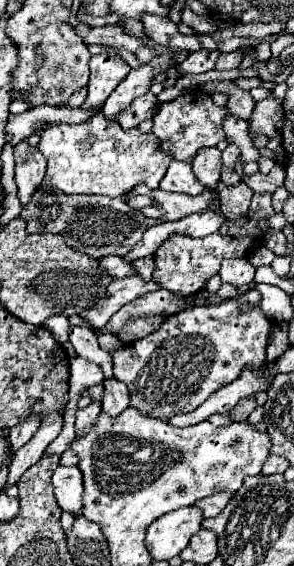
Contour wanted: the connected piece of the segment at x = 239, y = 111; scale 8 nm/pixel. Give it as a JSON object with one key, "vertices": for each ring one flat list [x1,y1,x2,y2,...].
{"vertices":[[206,82,202,86,202,90,206,90,208,94,214,94,214,92,226,92,230,98,228,98,228,112,236,118,242,118,242,120,250,120,252,118,252,112,254,112,254,100,250,96,248,90,240,90,234,86,234,82]]}

